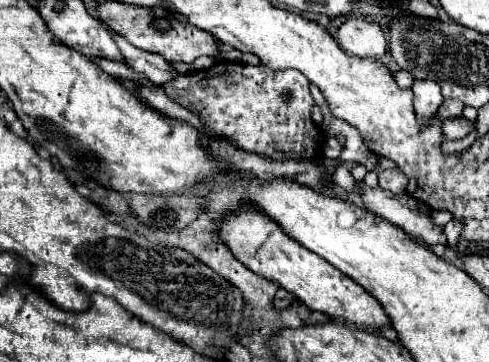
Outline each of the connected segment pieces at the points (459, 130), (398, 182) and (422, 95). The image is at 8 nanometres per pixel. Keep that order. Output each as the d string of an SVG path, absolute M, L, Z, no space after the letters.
M463 116L444 121L444 137L446 139L462 139L472 131L472 125Z
M394 167L394 169L384 169L380 175L378 175L378 183L382 189L386 191L392 191L392 193L404 193L406 191L406 185L408 185L408 179L406 175Z
M414 81L412 91L414 91L414 109L418 113L418 119L420 123L426 125L436 115L442 103L440 85L436 81Z

